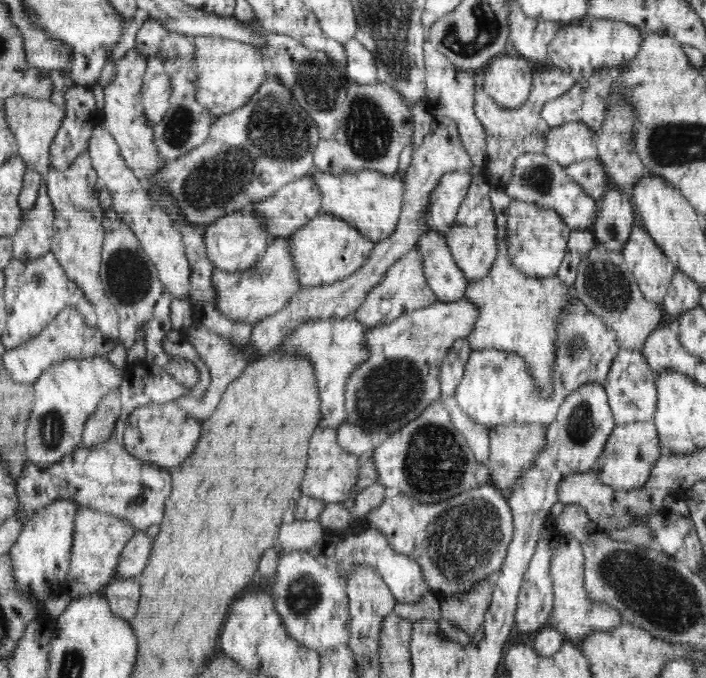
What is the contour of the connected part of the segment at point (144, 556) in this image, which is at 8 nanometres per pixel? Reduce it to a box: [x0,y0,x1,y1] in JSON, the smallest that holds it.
[116,530,153,578]

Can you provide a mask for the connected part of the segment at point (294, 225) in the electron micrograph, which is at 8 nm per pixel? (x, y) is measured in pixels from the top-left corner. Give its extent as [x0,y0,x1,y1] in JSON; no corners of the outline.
[249,173,321,240]

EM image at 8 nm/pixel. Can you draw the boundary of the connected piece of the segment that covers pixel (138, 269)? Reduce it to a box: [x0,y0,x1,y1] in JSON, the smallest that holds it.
[100,206,201,388]

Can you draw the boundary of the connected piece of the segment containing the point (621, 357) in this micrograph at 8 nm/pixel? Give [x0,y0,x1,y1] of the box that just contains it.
[605,348,657,424]

